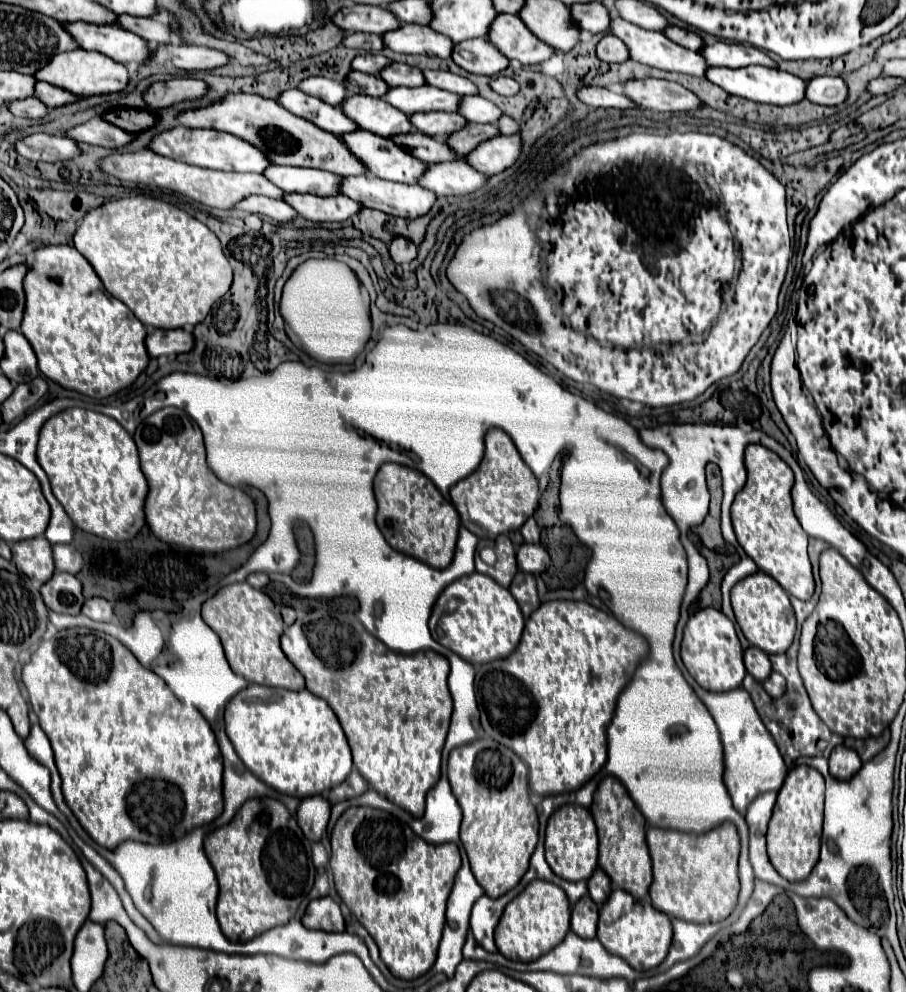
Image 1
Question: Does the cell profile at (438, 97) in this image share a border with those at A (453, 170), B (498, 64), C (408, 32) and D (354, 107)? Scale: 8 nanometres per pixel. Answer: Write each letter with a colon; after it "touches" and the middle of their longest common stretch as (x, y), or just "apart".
A: apart
B: apart
C: apart
D: touches (396, 107)

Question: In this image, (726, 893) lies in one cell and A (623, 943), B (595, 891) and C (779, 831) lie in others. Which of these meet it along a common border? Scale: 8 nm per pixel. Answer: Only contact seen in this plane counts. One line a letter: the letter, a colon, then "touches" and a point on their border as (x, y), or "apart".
A: touches (657, 908)
B: apart
C: apart

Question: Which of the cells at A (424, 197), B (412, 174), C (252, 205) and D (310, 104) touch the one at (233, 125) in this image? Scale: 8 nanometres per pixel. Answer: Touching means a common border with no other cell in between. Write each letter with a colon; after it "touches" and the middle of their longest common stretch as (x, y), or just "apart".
A: touches (355, 176)
B: touches (354, 154)
C: apart
D: touches (307, 120)

